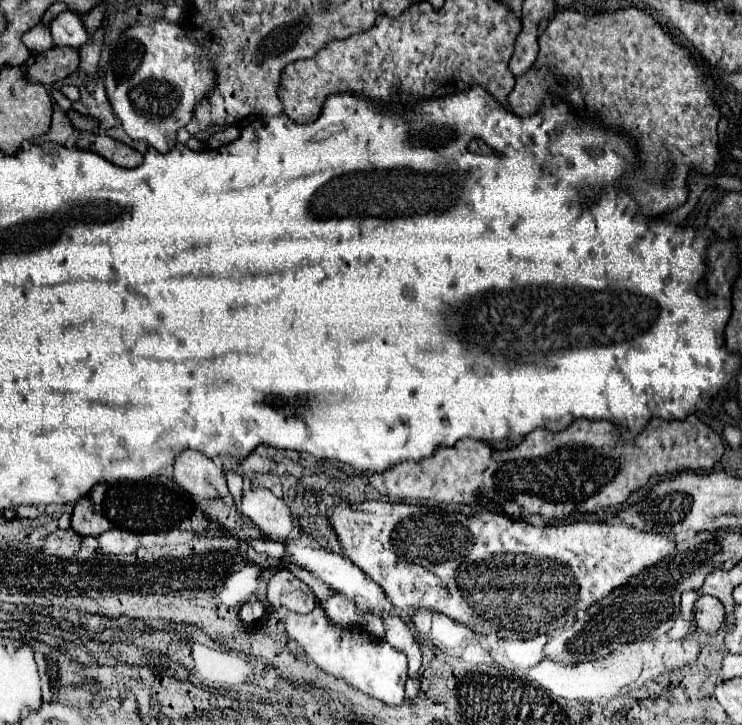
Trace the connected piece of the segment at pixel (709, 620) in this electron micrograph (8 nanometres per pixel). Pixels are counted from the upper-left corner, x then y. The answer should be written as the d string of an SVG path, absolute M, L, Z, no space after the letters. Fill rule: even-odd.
M709 594L701 596L695 604L695 622L699 626L701 632L705 634L717 634L719 628L723 626L723 618L725 618L725 608L721 606L721 602Z

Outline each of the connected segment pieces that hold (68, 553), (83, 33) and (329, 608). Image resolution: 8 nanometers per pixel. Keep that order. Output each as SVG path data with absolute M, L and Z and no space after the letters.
M55 530L45 536L41 552L55 558L71 558L81 548L81 536L69 530Z
M61 12L51 22L51 36L55 46L71 46L75 50L91 40L91 34L83 26L81 16L77 16L75 12Z
M333 592L331 598L321 602L321 608L325 610L327 618L333 624L339 624L345 628L351 628L351 626L363 628L363 616L361 616L359 608L351 600L347 600L347 596L343 596L339 592Z

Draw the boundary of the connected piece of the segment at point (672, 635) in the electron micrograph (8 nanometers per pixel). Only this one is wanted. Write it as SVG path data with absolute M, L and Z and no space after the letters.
M679 618L679 622L669 630L669 640L681 640L681 638L685 638L685 636L689 636L689 634L693 634L695 632L695 624L691 622L685 622L683 618Z

